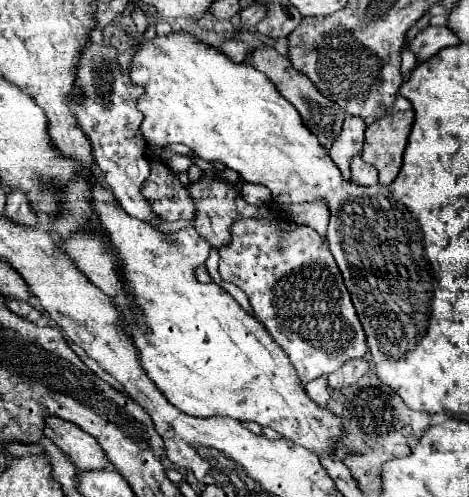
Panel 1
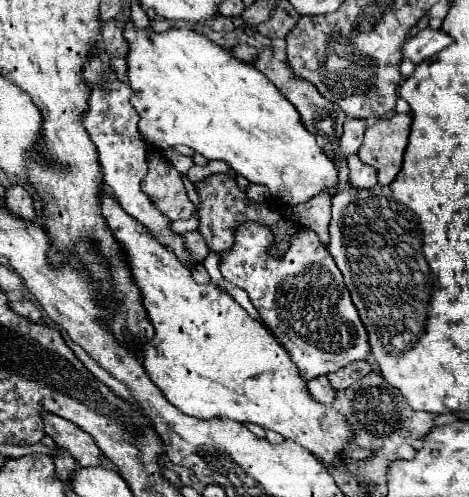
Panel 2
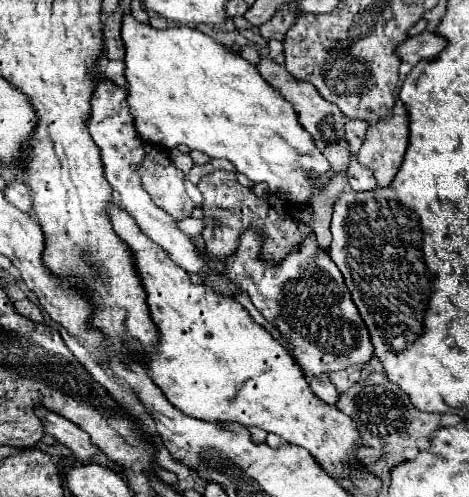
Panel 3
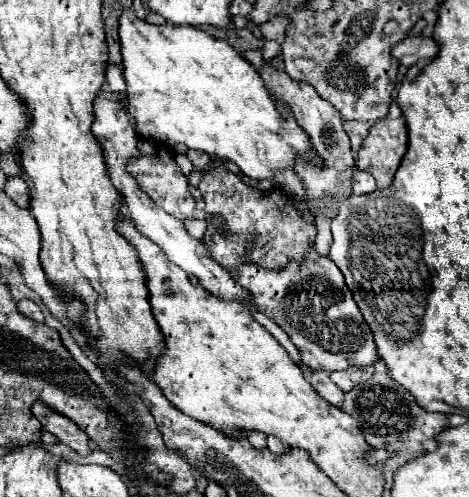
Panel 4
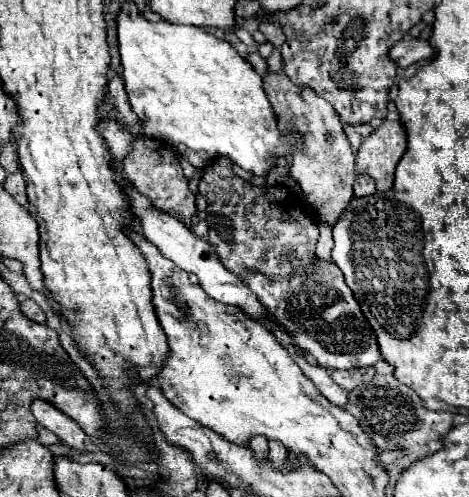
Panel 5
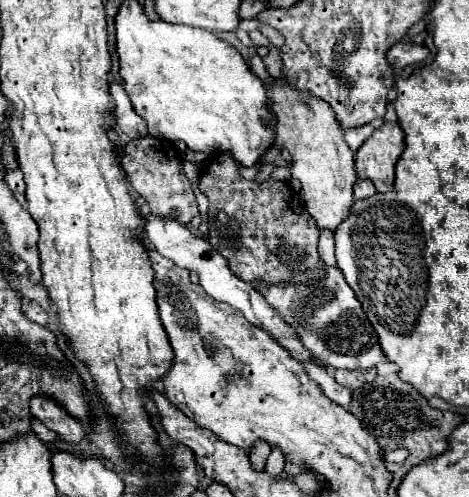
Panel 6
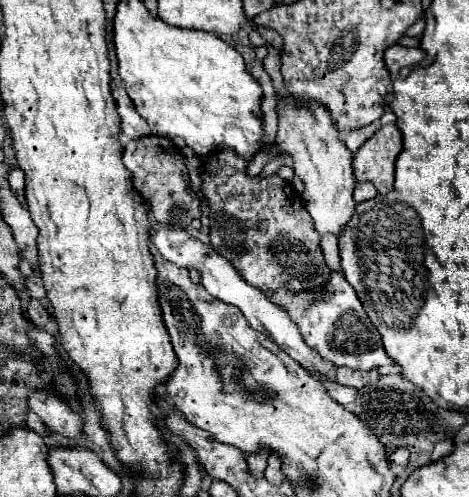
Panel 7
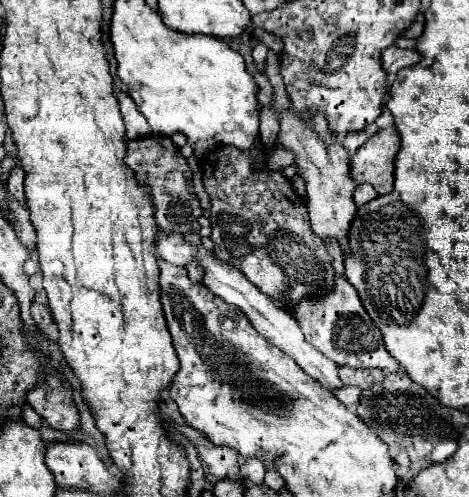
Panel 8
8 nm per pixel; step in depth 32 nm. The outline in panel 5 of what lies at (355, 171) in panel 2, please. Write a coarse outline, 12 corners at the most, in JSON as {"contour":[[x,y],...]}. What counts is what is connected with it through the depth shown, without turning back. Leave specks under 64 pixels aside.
{"contour":[[358,174],[354,196],[368,196],[376,192],[370,176]]}

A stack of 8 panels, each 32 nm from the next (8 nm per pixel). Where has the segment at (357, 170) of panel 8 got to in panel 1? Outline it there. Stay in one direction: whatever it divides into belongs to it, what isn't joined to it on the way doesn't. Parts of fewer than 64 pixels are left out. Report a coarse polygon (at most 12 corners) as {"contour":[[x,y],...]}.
{"contour":[[396,112],[366,130],[362,158],[390,184],[414,124],[414,112]]}

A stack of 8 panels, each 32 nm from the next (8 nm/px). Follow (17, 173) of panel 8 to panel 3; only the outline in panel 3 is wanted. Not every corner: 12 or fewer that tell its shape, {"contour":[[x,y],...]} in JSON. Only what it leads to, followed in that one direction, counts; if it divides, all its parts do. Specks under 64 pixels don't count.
{"contour":[[14,180],[6,186],[8,202],[24,212],[32,210],[30,190]]}

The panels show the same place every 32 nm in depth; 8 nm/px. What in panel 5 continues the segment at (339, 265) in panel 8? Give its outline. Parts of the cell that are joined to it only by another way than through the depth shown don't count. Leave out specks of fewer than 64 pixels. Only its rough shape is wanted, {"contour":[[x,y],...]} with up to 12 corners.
{"contour":[[315,218],[320,230],[316,254],[318,258],[332,260],[332,230],[326,224],[320,224]]}

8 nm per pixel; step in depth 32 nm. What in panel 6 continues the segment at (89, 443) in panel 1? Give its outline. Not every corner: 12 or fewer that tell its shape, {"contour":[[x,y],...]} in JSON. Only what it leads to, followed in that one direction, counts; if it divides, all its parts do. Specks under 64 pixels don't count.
{"contour":[[36,396],[30,412],[68,444],[86,436],[82,424],[52,398]]}

